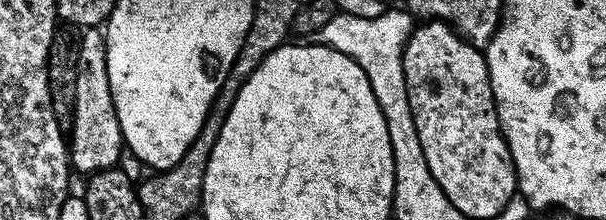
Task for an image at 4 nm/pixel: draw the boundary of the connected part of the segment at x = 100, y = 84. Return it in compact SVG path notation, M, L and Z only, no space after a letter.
M99 27L80 32L78 46L78 87L74 97L74 114L70 125L68 154L70 164L83 174L115 168L121 163L120 151L125 151L124 135L114 110L114 98L110 94L110 74L106 70L106 42Z

